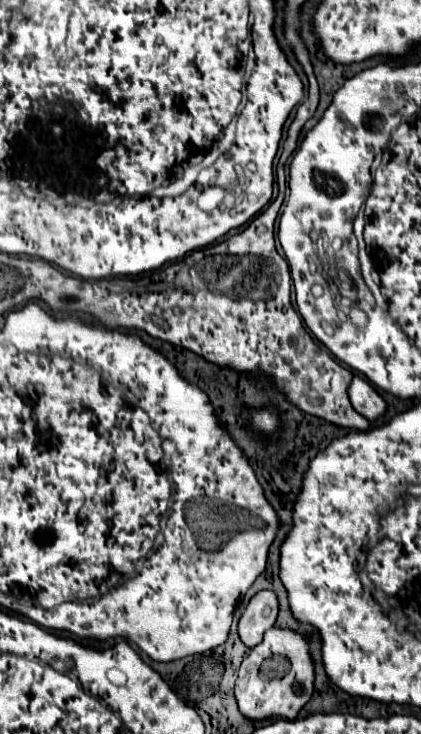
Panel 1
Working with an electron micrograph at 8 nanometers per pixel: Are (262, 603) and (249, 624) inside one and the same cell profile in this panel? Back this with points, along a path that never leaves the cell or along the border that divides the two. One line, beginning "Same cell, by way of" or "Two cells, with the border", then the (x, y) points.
Same cell, by way of (257, 615)

